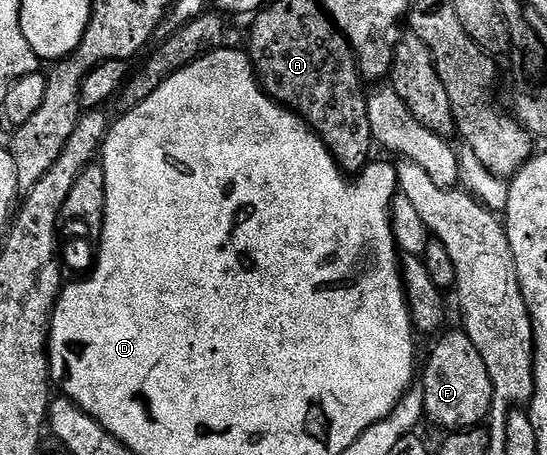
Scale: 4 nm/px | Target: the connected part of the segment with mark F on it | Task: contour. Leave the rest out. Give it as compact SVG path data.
M450 331L440 334L434 340L435 348L432 349L427 364L424 367L422 364L421 367L423 413L426 422L444 427L444 432L447 433L480 426L490 415L493 405L493 381L489 381L489 369L485 369L481 353L477 353L466 331Z

